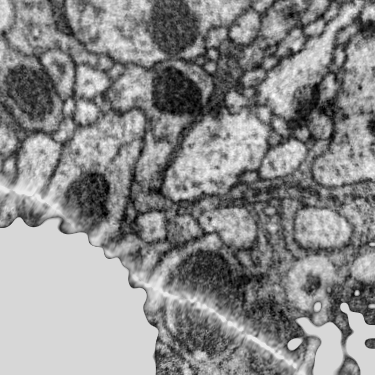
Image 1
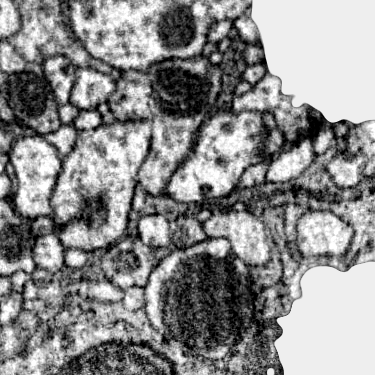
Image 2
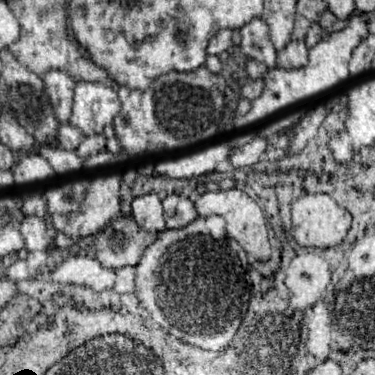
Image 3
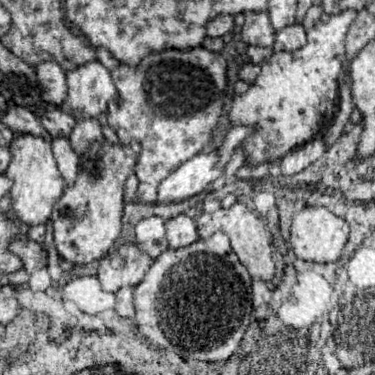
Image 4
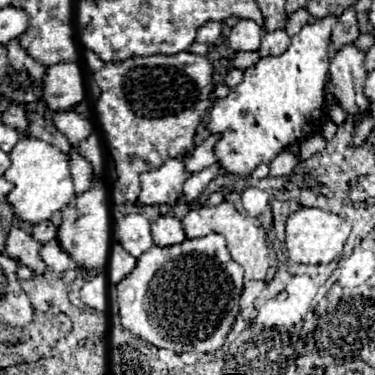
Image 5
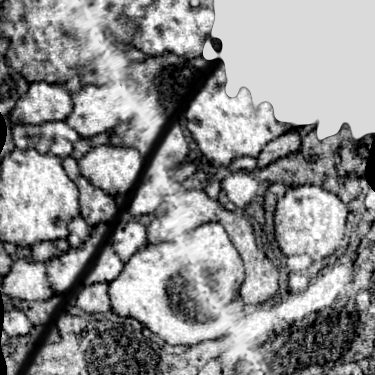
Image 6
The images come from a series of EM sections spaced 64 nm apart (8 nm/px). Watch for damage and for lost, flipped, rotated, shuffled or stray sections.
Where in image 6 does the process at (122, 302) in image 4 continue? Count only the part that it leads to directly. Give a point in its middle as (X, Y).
(93, 299)

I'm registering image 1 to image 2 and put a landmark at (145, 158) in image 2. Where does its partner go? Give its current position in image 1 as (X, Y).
(135, 157)

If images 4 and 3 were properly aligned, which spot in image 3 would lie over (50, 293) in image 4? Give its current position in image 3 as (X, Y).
(46, 275)

